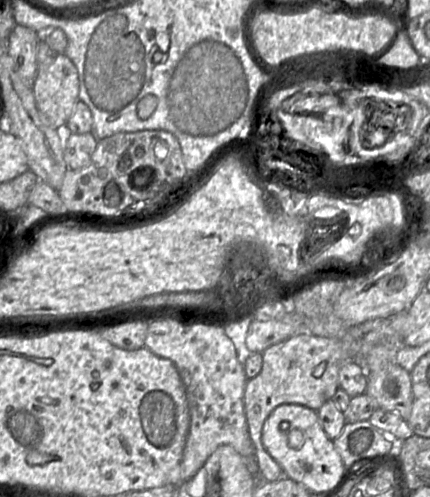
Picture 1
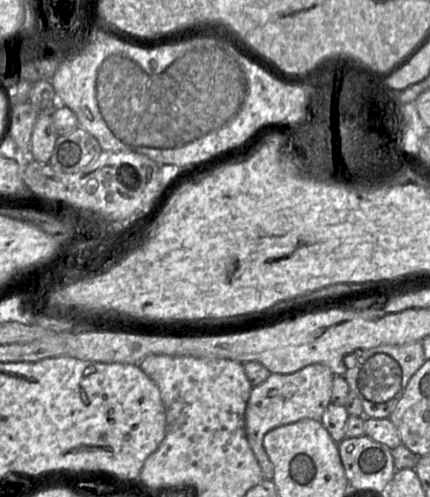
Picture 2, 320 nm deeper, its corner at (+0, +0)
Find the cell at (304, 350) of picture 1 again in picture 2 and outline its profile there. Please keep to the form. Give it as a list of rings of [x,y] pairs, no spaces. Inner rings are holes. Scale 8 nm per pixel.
[[[310,364],[290,374],[270,373],[260,385],[252,388],[245,410],[246,436],[266,480],[272,480],[274,466],[264,447],[263,439],[270,430],[302,419],[321,421],[322,415],[331,403],[332,370],[323,364]]]

